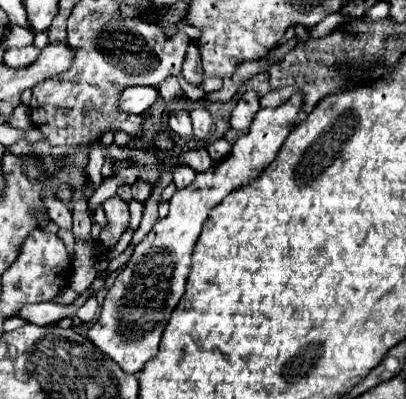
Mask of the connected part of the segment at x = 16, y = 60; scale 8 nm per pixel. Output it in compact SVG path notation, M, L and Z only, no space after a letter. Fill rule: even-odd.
M28 45L24 49L8 49L4 53L4 63L14 69L28 67L28 65L32 65L32 61L36 61L38 55L40 55L40 49L36 45Z

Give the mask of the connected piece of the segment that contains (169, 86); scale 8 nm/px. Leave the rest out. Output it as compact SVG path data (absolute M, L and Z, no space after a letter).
M176 75L166 77L166 79L158 85L158 91L160 91L160 95L162 95L166 101L172 99L172 97L176 97L176 95L180 95L180 93L182 93L182 87L180 87L178 77L176 77Z

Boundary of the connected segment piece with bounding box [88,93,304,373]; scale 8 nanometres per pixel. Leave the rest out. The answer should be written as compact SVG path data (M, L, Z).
M294 93L280 107L260 109L254 115L248 133L236 139L230 155L214 163L212 169L196 173L196 179L188 187L178 189L170 199L170 213L164 219L158 219L152 231L134 247L130 261L118 273L114 285L104 297L100 317L88 329L88 339L100 351L110 355L120 365L120 369L126 373L136 373L158 353L168 319L184 295L192 265L192 251L210 209L216 207L230 191L258 177L260 171L274 161L274 155L286 141L292 125L300 119L302 107L304 93Z

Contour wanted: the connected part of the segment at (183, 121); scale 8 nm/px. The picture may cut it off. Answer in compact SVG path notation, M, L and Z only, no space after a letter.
M174 111L168 117L168 127L178 133L180 137L190 137L192 135L192 121L186 111Z

